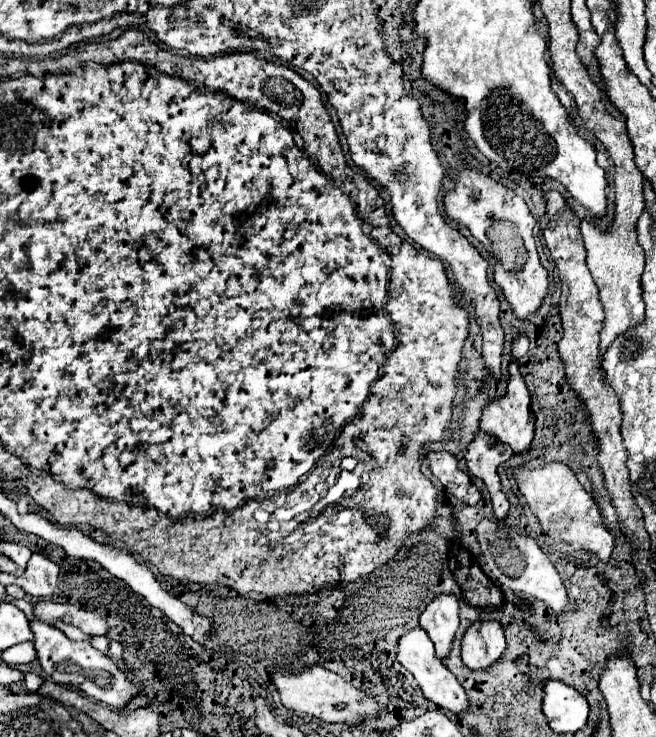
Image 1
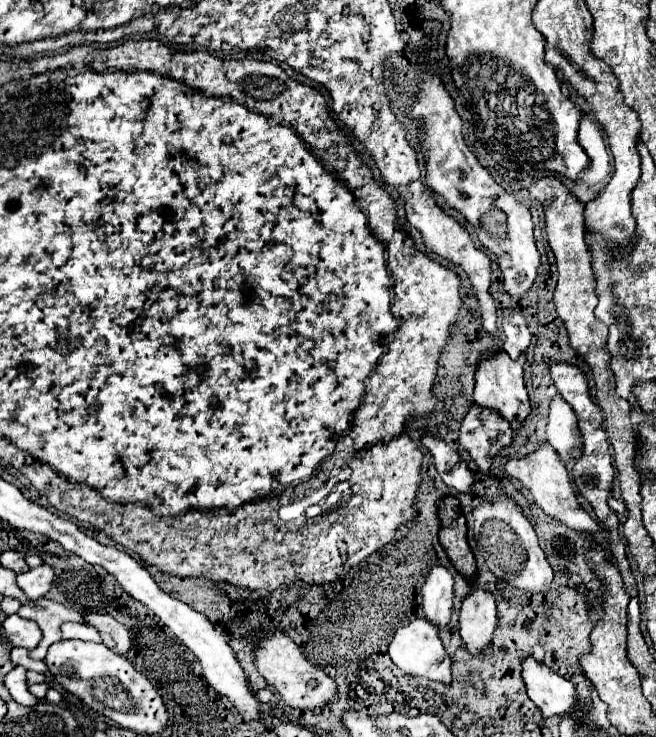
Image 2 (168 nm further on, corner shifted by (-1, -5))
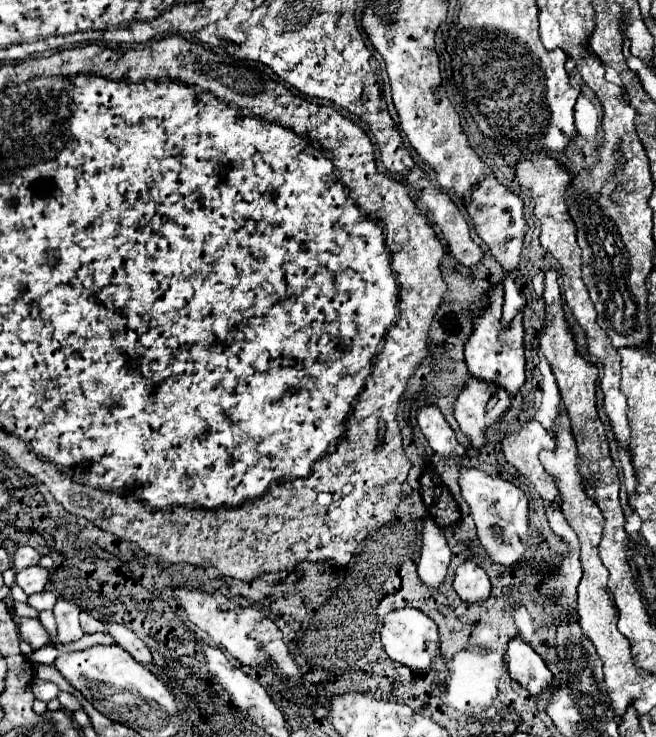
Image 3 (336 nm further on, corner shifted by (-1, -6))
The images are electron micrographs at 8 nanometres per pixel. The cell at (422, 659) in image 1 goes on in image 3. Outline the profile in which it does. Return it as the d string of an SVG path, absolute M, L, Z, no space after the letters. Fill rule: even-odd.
M400 608L400 610L388 612L384 616L384 626L382 626L380 638L382 638L386 654L392 660L396 660L396 662L400 662L400 664L404 664L412 670L426 670L426 668L434 668L434 670L440 670L440 672L446 670L446 664L440 658L438 628L436 628L434 620L430 620L426 614L422 614L416 608ZM388 642L392 646L386 646ZM394 642L396 642L396 646L394 646Z

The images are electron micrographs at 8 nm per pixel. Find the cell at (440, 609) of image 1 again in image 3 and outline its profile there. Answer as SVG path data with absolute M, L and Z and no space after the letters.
M424 516L422 518L422 550L418 560L418 576L428 586L440 586L448 572L450 562L450 548L446 544L446 536L442 534L440 526L434 518Z

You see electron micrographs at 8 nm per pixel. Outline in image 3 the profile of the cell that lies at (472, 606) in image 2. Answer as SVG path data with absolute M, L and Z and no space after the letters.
M464 560L454 576L454 590L464 602L482 602L490 596L490 580L486 572L472 560Z

